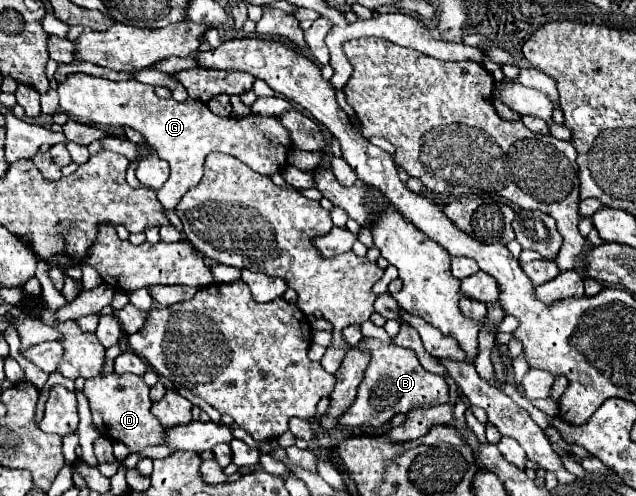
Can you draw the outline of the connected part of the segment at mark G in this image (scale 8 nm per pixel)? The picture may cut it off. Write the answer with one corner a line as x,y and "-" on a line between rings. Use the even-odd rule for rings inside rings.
70,75
58,85
62,111
80,123
90,125
114,125
132,127
146,137
146,143
156,149
156,153
168,161
170,179
156,193
164,209
176,209
180,197
202,179
202,165
208,153
220,151
232,155
246,163
260,175
280,173
286,165
286,155
290,149
290,135
276,117
248,115
242,119
218,117
204,103
186,99
184,103
162,99
154,93
152,85
144,85
136,79
132,81
110,81
92,75

